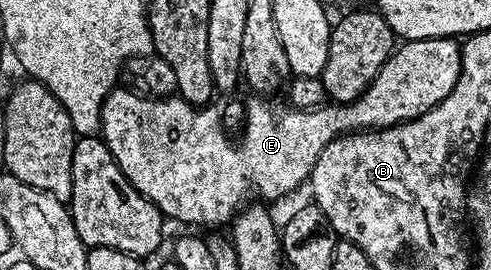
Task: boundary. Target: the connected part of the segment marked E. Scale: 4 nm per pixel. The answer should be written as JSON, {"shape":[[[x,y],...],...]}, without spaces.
{"shape":[[[449,36],[405,40],[391,53],[385,66],[381,66],[377,78],[373,78],[369,87],[350,104],[328,102],[321,108],[310,108],[304,112],[286,110],[275,113],[274,106],[267,101],[270,99],[251,98],[255,100],[245,104],[245,119],[241,125],[243,137],[239,144],[234,144],[226,136],[228,133],[221,112],[219,116],[215,106],[196,106],[178,95],[148,98],[138,91],[130,92],[124,86],[119,86],[103,100],[99,115],[101,139],[113,154],[117,166],[121,166],[125,178],[129,178],[129,182],[146,200],[152,200],[164,217],[171,219],[172,216],[183,224],[227,226],[252,197],[263,202],[279,200],[297,191],[302,184],[304,187],[310,181],[317,158],[321,158],[321,150],[325,150],[325,146],[329,146],[329,142],[338,136],[346,136],[348,132],[392,128],[395,124],[415,120],[433,110],[433,106],[437,106],[437,102],[444,100],[449,90],[457,86],[462,57],[460,41]]]}

